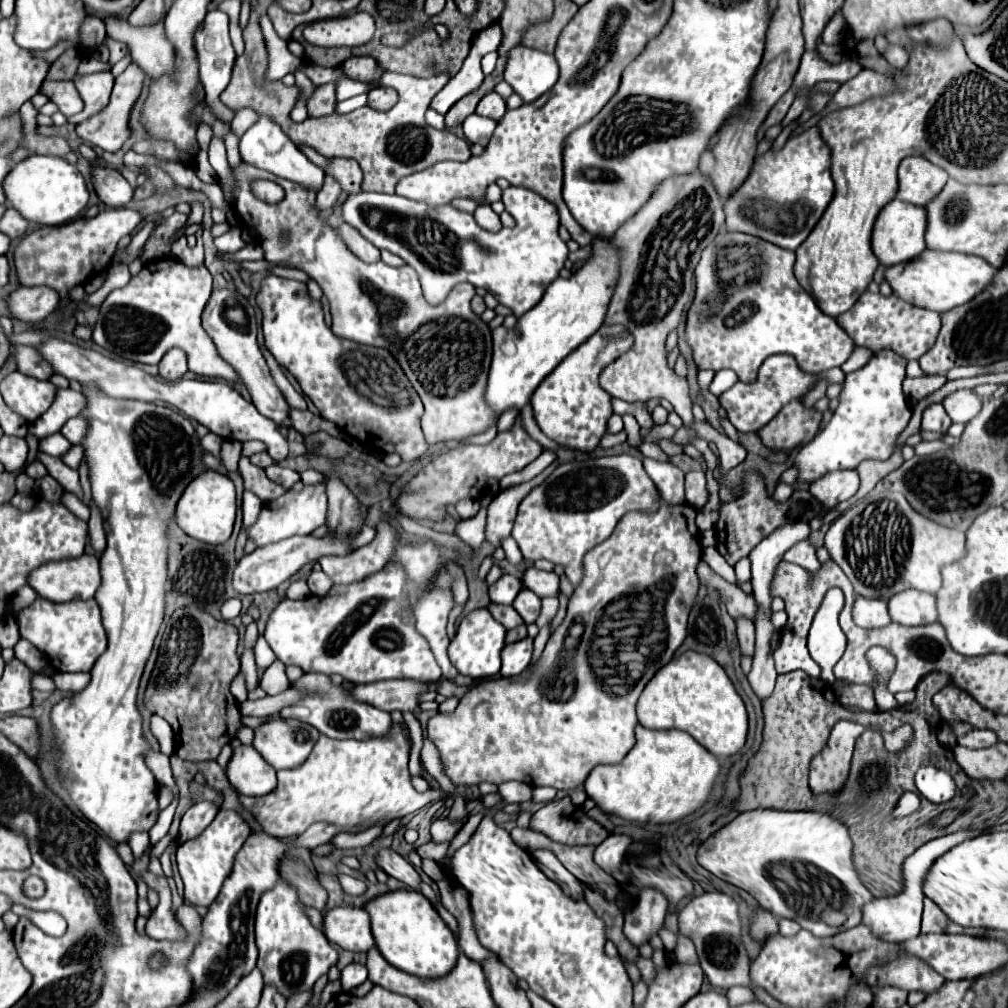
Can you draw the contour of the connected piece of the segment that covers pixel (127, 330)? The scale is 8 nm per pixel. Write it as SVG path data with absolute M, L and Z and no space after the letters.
M161 258L147 262L145 268L129 280L127 286L113 290L99 308L99 320L93 330L93 342L101 348L139 362L159 364L163 354L179 346L189 354L189 368L199 376L225 378L243 384L229 362L221 360L213 340L201 326L201 312L211 294L211 274L205 266L189 268L177 258Z

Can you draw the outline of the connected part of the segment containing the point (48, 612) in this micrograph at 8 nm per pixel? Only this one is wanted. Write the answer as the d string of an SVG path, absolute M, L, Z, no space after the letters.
M37 598L19 614L17 624L21 638L39 648L49 658L51 666L61 672L89 672L97 656L101 656L107 648L107 636L95 600L55 604L45 598Z

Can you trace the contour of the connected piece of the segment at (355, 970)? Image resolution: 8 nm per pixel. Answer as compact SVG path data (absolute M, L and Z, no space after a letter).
M349 964L341 970L341 984L343 984L343 990L353 990L355 986L363 984L367 980L367 968L363 964Z

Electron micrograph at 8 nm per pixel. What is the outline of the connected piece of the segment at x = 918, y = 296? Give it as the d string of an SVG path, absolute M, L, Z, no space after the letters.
M925 250L917 258L913 258L907 264L895 264L885 270L885 278L893 288L893 294L899 298L913 302L915 306L947 312L955 306L967 304L973 300L989 282L993 282L993 276L999 268L989 266L989 262L983 262L983 258L969 256L969 254L957 254L957 252L935 252Z

